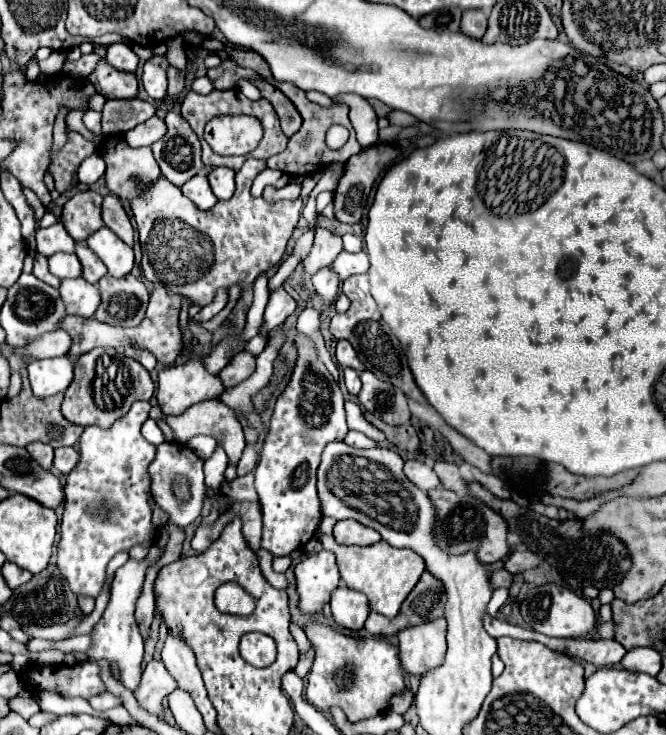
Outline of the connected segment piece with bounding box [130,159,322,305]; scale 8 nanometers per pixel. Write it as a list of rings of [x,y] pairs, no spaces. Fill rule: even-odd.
[[[246,159],[236,173],[238,185],[234,197],[218,201],[208,211],[196,209],[196,205],[164,177],[156,179],[156,183],[148,183],[148,187],[130,201],[142,243],[144,277],[152,283],[164,283],[172,293],[192,299],[196,305],[208,305],[220,287],[230,289],[238,283],[246,289],[258,275],[274,267],[286,253],[288,239],[300,217],[302,199],[312,193],[322,171],[304,179],[296,201],[268,203],[262,197],[250,195],[254,177],[264,169],[266,161]]]

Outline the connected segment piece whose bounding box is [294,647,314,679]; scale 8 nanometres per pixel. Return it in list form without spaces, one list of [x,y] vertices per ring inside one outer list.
[[[310,647],[308,649],[308,653],[306,653],[306,657],[304,659],[300,659],[300,663],[298,663],[298,667],[294,669],[294,673],[302,679],[308,671],[310,671],[310,667],[312,667],[312,661],[314,661],[314,649]]]

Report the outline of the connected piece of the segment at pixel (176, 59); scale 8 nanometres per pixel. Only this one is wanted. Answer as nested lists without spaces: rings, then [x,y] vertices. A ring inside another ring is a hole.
[[[176,35],[176,39],[166,39],[166,47],[168,47],[168,61],[170,65],[174,65],[180,71],[186,71],[186,53],[184,53],[184,39],[182,35]]]

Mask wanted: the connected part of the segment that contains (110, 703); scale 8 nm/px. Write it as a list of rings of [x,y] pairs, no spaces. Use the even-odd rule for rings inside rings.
[[[104,691],[104,693],[100,693],[100,695],[94,695],[92,699],[88,699],[88,703],[92,705],[92,709],[94,709],[94,711],[108,711],[108,709],[112,709],[112,707],[120,705],[122,701],[120,701],[118,697],[114,697],[112,693]]]

